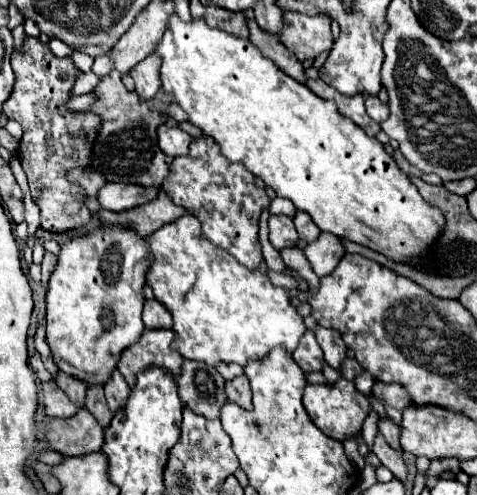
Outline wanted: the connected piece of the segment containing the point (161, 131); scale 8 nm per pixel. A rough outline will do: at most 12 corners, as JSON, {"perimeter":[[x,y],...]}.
{"perimeter":[[179,127],[157,129],[165,155],[187,155],[191,135]]}

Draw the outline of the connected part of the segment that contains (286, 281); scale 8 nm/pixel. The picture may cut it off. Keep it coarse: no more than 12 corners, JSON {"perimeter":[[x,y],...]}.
{"perimeter":[[268,271],[269,280],[278,287],[296,289],[290,275]]}

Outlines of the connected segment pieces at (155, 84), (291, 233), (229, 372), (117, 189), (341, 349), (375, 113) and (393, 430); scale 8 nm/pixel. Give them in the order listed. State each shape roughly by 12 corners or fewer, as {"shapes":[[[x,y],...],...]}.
{"shapes":[[[149,55],[131,69],[135,93],[153,99],[159,91],[159,59]],[[269,217],[269,241],[275,249],[297,241],[293,219]],[[219,363],[215,369],[225,377],[233,379],[243,375],[243,367],[235,363]],[[107,183],[99,205],[107,211],[139,207],[159,189]],[[317,327],[315,337],[325,363],[337,369],[345,359],[339,331]],[[367,95],[365,107],[371,119],[381,123],[389,117],[389,107],[379,97]],[[391,419],[379,421],[379,433],[395,451],[403,453],[399,429]]]}

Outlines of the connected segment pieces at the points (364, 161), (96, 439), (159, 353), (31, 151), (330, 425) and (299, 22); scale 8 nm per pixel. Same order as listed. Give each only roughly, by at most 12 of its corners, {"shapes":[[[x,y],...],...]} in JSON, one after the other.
{"shapes":[[[205,19],[161,87],[321,231],[393,261],[431,207],[361,127]],[[81,407],[49,419],[49,445],[63,455],[101,451],[105,431]],[[145,329],[117,369],[131,387],[137,373],[161,365],[177,377],[183,357],[175,331]],[[35,37],[13,51],[3,113],[23,125],[19,161],[41,227],[91,213],[67,183],[89,165],[99,119],[71,113],[79,69]],[[351,381],[305,385],[303,405],[329,437],[361,431],[369,401]],[[285,13],[283,45],[299,59],[331,51],[331,19]]]}

